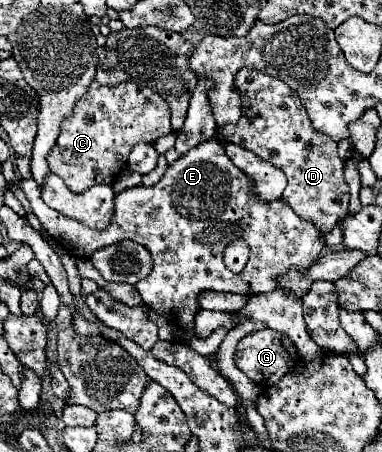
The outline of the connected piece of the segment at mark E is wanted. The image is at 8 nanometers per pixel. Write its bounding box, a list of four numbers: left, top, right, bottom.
[17,140,325,328]

